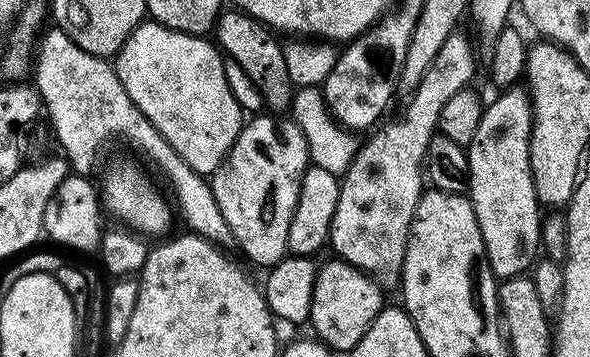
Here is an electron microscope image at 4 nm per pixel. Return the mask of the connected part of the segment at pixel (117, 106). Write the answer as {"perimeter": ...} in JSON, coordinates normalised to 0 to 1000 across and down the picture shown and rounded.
{"perimeter":[[[95,73],[81,78],[69,92],[61,123],[61,154],[54,168],[54,235],[63,246],[81,325],[85,314],[92,381],[107,415],[103,423],[120,473],[132,487],[151,485],[151,471],[158,465],[159,445],[178,409],[180,392],[192,381],[222,392],[288,513],[288,527],[295,535],[293,569],[307,613],[308,605],[315,613],[315,627],[322,636],[317,641],[359,675],[378,700],[388,697],[397,683],[397,658],[393,644],[386,644],[386,622],[380,622],[380,599],[373,599],[373,577],[366,577],[366,555],[351,496],[329,476],[305,431],[298,431],[298,420],[285,409],[285,398],[263,364],[258,342],[251,342],[247,322],[224,286],[224,275],[217,275],[217,252],[210,252],[185,165],[136,140],[136,129],[129,129],[129,118],[122,118],[122,106],[108,95],[108,84]]]}

